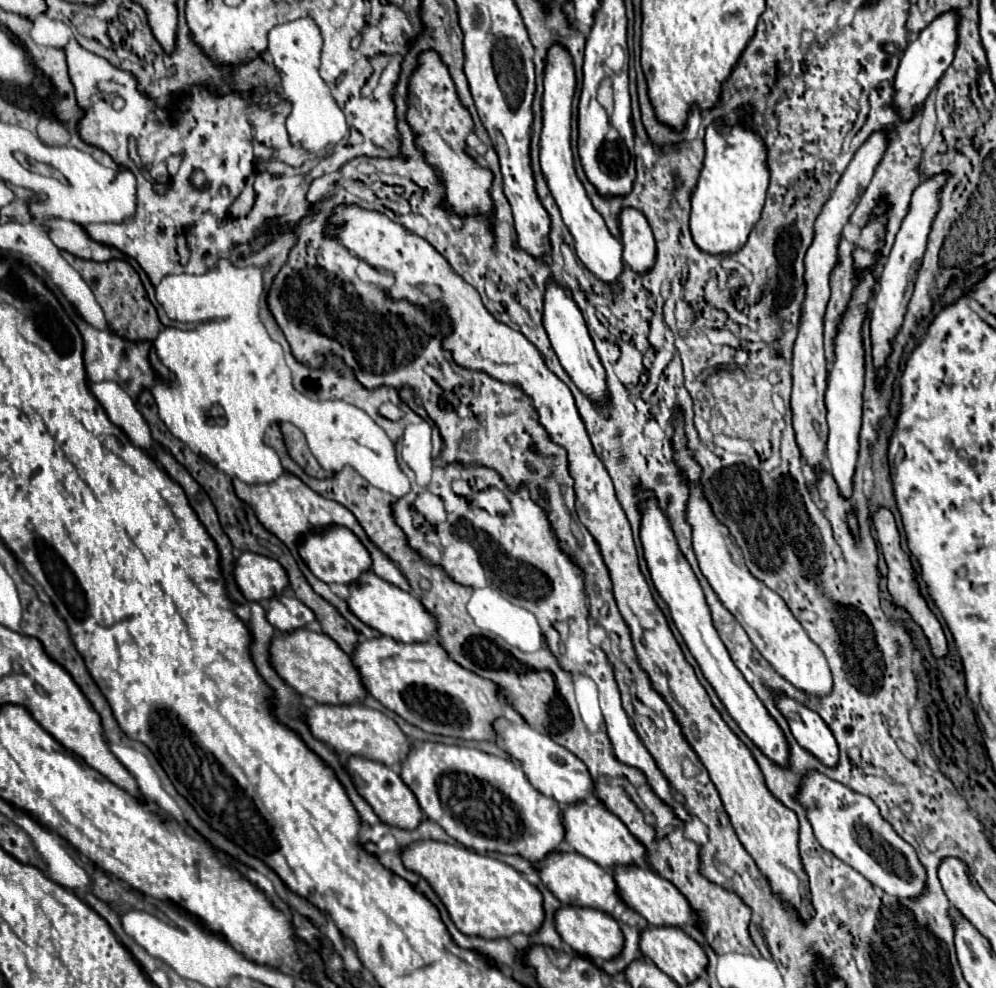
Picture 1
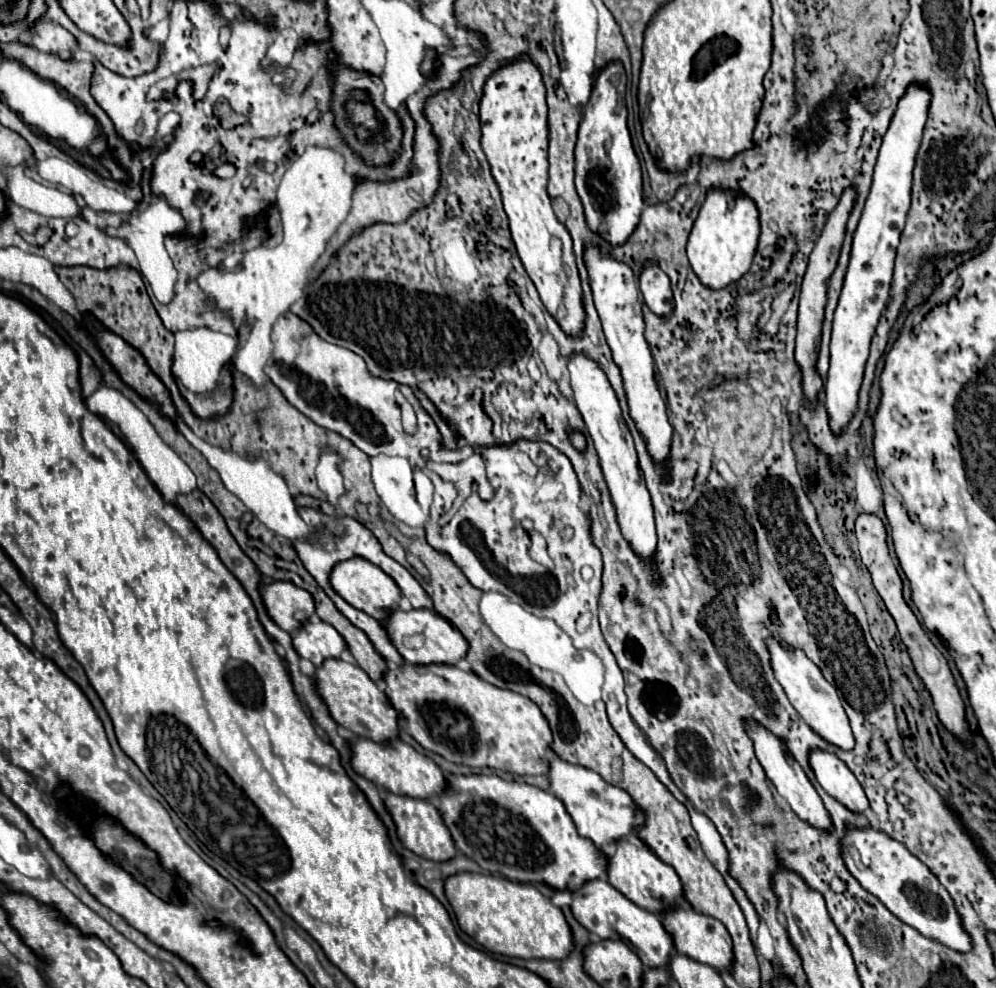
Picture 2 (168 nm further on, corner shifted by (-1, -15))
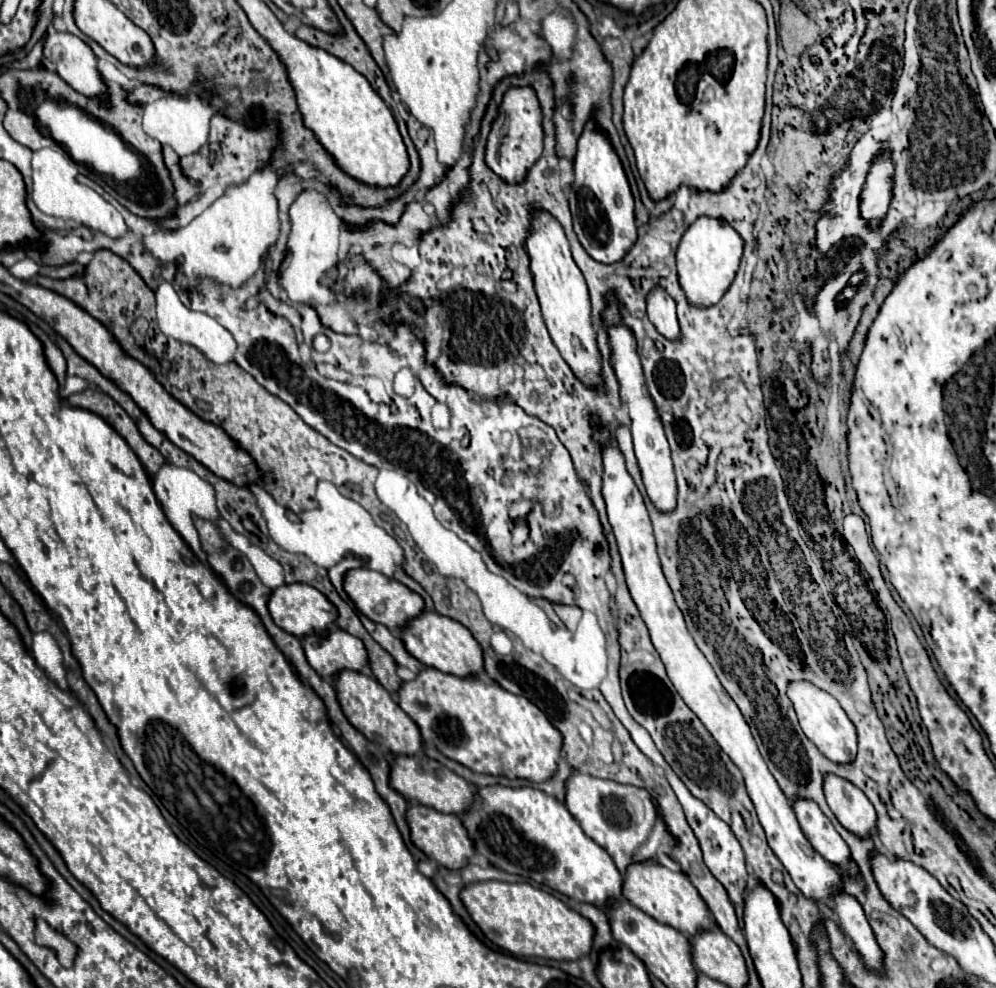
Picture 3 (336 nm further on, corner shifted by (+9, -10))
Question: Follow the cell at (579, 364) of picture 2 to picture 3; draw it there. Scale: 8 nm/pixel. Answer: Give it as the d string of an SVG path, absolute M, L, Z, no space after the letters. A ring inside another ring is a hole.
M607 430L595 432L595 440L605 446L605 452L603 452L603 466L605 466L603 498L605 498L609 522L613 526L613 532L615 532L615 538L617 538L617 544L619 544L619 552L621 552L621 558L623 558L623 570L625 570L629 592L631 592L631 596L633 596L633 600L635 600L635 604L637 604L637 608L639 608L639 612L641 612L641 616L643 616L643 620L649 628L651 642L653 642L655 650L659 652L673 686L677 688L677 692L685 700L685 704L697 714L697 718L703 722L703 726L711 732L711 736L721 746L721 750L743 772L747 792L749 792L749 796L751 796L751 800L757 808L759 822L761 822L761 826L767 834L769 846L773 848L777 858L783 862L783 866L791 874L795 886L807 898L811 898L815 902L821 902L827 910L831 910L831 914L837 918L839 930L845 936L851 938L851 942L853 942L853 946L855 946L857 954L861 956L867 970L873 970L873 972L881 970L885 954L877 944L877 938L875 938L875 934L873 934L873 930L867 922L863 906L857 902L857 898L853 898L851 894L847 894L843 890L841 874L831 864L827 864L825 858L821 858L821 854L815 852L811 842L801 832L797 816L793 814L793 808L791 808L789 800L785 798L785 794L777 786L775 778L767 770L767 766L765 766L765 762L763 762L763 758L757 750L757 744L755 744L755 738L749 730L749 724L745 722L745 718L739 712L737 704L725 692L725 688L721 686L715 670L711 668L707 658L697 648L693 636L689 634L689 630L685 626L685 618L683 618L679 606L675 604L673 592L669 590L669 584L665 582L665 576L661 572L661 564L659 564L657 550L655 550L655 538L653 538L653 530L651 530L651 520L647 516L643 496L639 494L633 478L629 476L629 472L625 468L625 460L623 460L621 450L611 444L611 438L613 436Z

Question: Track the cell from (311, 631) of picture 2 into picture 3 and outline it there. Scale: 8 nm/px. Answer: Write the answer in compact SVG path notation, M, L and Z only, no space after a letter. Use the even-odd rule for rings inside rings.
M331 628L327 638L315 634L303 638L303 648L311 668L321 678L337 678L341 670L361 672L369 666L363 642L339 628Z

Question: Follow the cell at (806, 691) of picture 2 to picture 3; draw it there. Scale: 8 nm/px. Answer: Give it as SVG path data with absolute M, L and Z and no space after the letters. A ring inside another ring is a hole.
M791 682L787 694L795 706L805 736L821 750L821 754L825 754L829 760L837 764L853 762L853 758L857 756L857 730L853 722L847 718L845 710L839 706L839 702L831 694L819 690L809 682Z

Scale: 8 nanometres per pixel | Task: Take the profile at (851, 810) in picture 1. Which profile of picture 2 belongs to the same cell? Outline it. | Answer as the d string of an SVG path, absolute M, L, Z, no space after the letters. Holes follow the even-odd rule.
M847 827L845 841L841 845L841 857L861 887L875 895L903 923L955 951L971 949L969 935L961 927L953 899L937 881L937 877L915 855L911 855L903 843L873 827Z

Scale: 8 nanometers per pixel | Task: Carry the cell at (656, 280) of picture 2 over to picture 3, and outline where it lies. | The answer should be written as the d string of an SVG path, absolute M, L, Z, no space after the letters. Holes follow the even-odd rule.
M655 288L649 294L647 314L659 334L663 334L667 340L679 340L681 328L675 314L675 302L663 288Z

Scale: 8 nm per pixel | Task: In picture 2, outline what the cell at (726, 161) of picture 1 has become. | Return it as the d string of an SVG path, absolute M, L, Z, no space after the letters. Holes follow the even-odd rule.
M713 187L709 189L705 203L701 205L701 211L693 223L689 243L687 243L687 255L693 271L697 277L711 289L721 289L737 279L741 279L751 263L757 249L759 239L759 209L747 195L741 195L739 191Z

